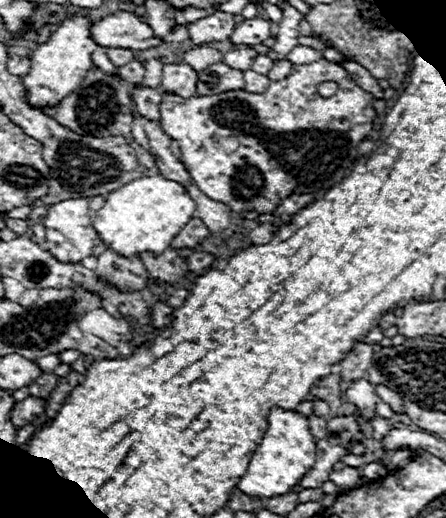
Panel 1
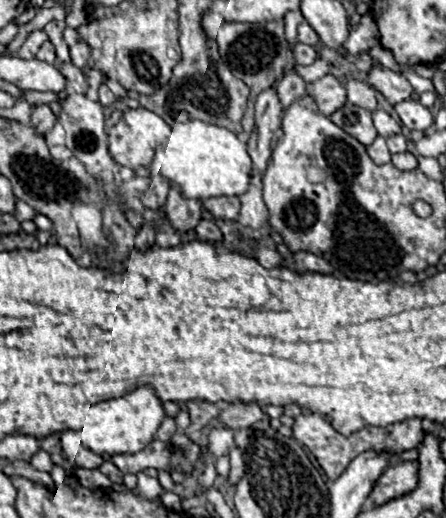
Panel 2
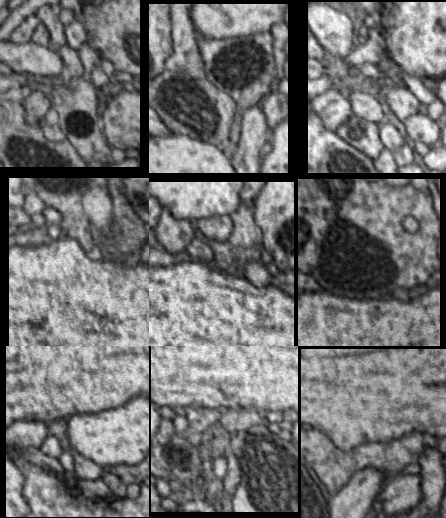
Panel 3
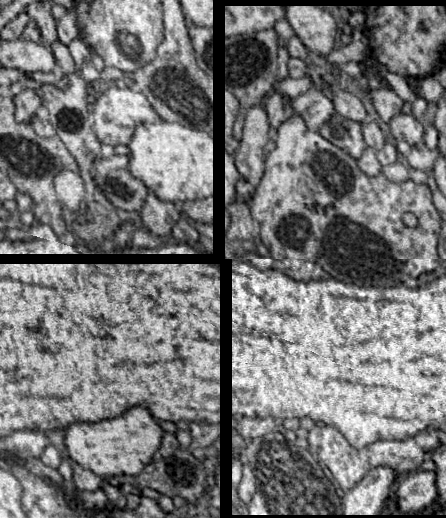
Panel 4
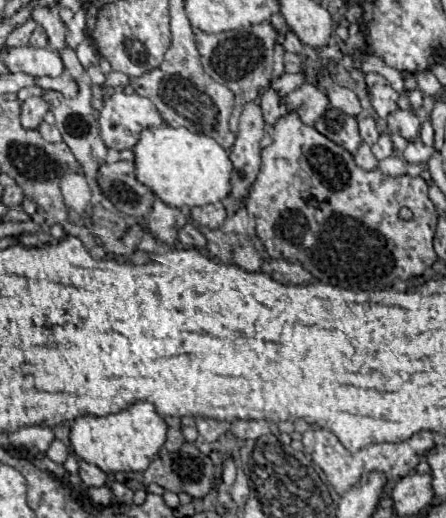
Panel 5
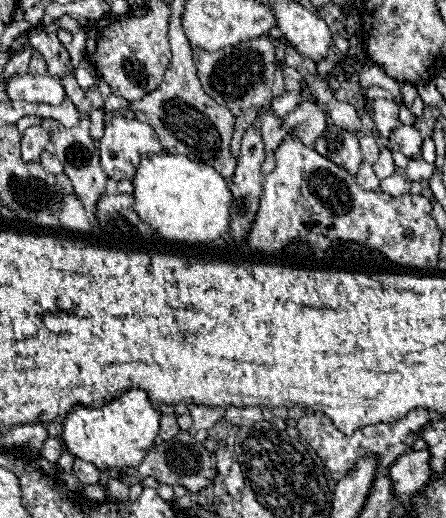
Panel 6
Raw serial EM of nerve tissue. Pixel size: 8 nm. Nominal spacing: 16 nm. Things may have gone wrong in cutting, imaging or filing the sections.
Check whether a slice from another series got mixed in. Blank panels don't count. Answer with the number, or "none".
none

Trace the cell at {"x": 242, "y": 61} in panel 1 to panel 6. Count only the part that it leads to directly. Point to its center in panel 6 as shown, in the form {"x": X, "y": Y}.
{"x": 370, "y": 150}

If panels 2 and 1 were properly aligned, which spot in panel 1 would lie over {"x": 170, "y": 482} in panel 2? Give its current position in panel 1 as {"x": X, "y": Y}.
{"x": 359, "y": 459}

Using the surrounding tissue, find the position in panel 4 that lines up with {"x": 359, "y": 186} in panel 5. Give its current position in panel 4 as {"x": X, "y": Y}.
{"x": 363, "y": 192}

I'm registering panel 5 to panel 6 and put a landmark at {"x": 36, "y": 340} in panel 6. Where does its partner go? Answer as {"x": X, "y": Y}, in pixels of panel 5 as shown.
{"x": 44, "y": 349}

